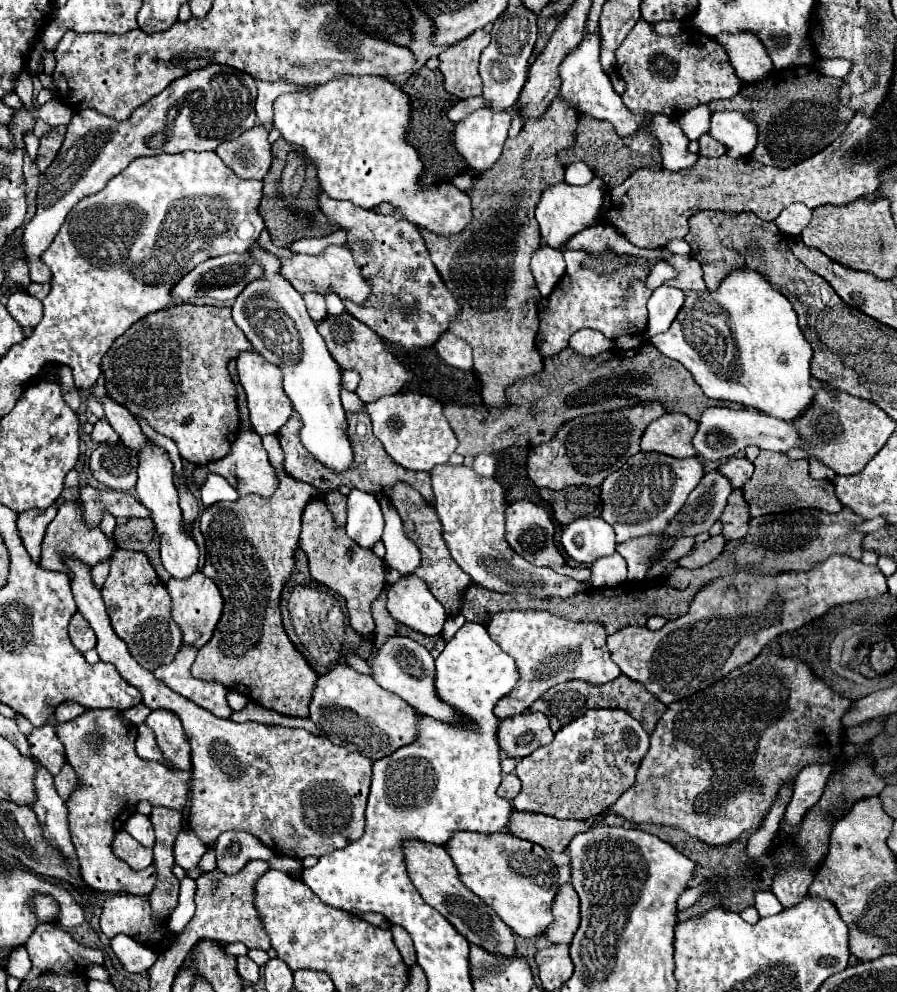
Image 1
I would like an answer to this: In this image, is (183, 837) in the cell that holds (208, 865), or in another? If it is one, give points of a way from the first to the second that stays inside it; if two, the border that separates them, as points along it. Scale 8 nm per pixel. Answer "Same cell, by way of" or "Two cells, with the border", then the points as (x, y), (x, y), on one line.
Two cells, with the border (188, 872), (194, 872), (194, 870), (197, 869), (197, 863), (200, 863), (202, 852), (205, 852), (207, 850), (207, 847)

